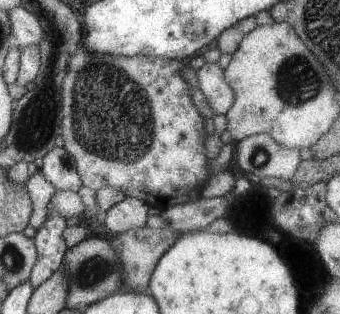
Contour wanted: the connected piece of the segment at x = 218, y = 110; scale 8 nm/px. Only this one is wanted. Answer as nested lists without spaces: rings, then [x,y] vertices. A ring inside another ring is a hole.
[[[218,62],[205,63],[197,72],[199,88],[206,94],[214,114],[226,114],[236,100],[236,93],[225,80]]]

